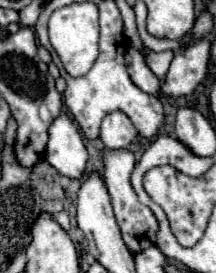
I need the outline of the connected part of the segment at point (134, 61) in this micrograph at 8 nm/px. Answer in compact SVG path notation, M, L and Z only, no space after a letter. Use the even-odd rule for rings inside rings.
M130 47L128 53L126 53L126 65L128 65L130 79L134 81L136 87L140 87L142 91L146 91L146 93L150 93L154 97L162 97L160 79L150 71L150 67L146 65L146 61L144 61L140 51Z

